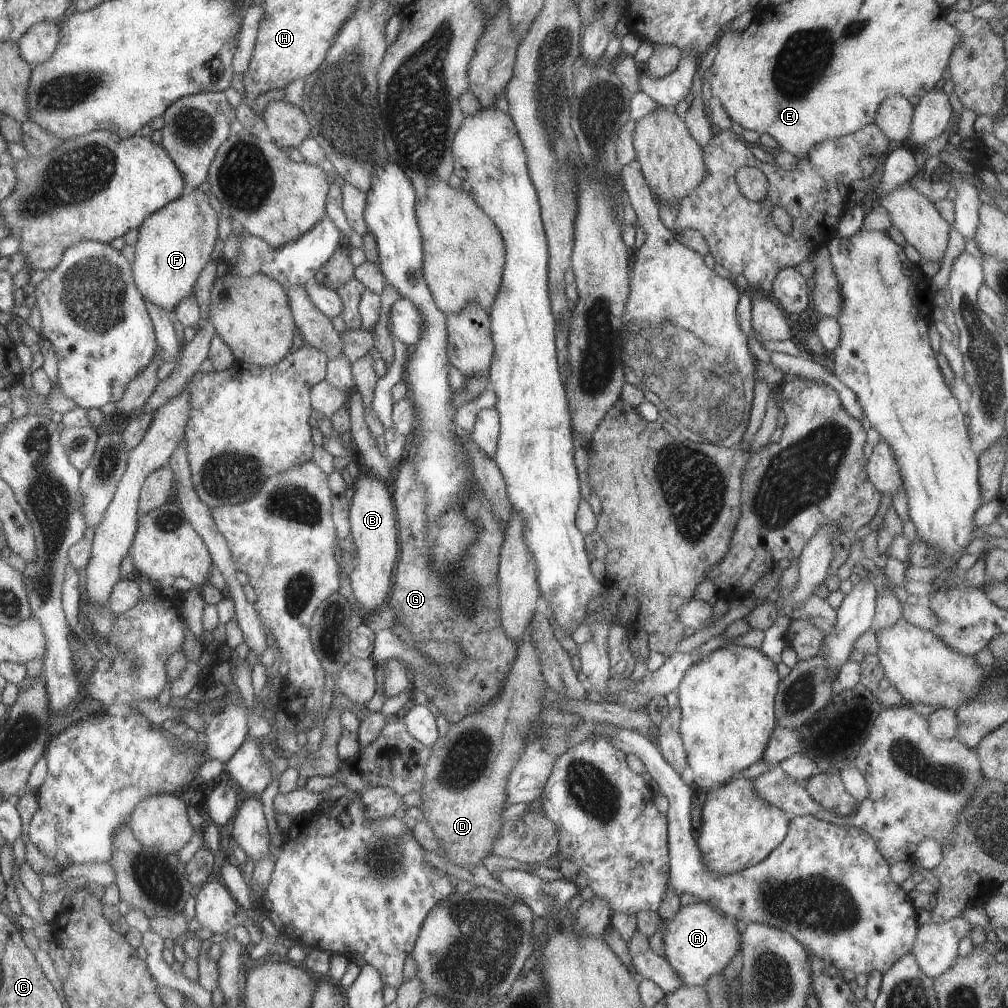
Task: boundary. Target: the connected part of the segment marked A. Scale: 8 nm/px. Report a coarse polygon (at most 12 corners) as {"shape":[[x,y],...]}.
{"shape":[[701,901],[663,924],[663,958],[703,987],[741,944],[733,920]]}

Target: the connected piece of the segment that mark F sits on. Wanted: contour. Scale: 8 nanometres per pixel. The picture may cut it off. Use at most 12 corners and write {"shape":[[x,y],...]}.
{"shape":[[207,192],[147,215],[131,247],[135,286],[172,312],[218,238]]}

